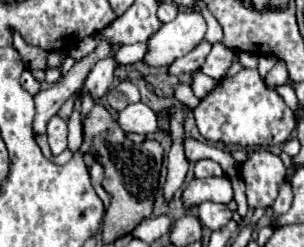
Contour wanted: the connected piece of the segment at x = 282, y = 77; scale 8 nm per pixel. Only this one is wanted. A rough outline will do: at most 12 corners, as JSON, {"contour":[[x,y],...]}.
{"contour":[[284,61],[270,69],[266,75],[268,85],[288,83]]}

